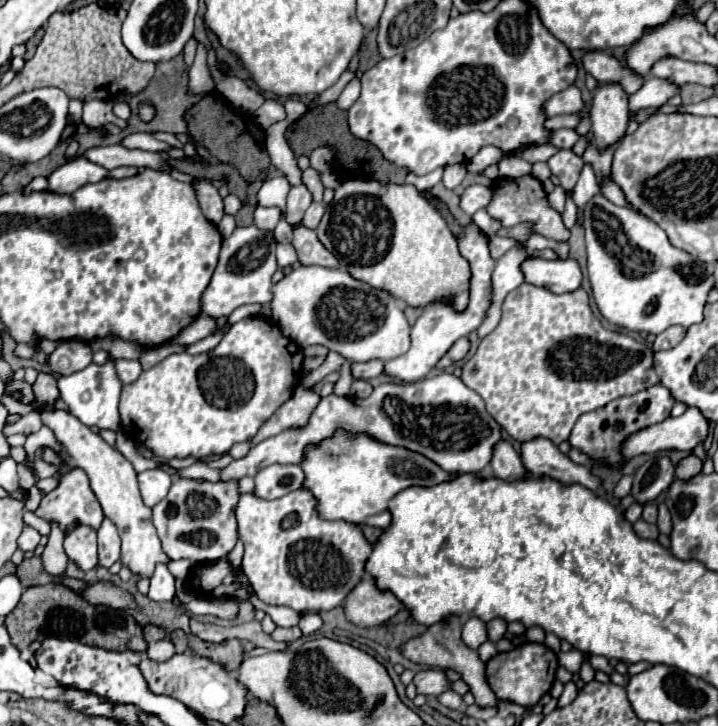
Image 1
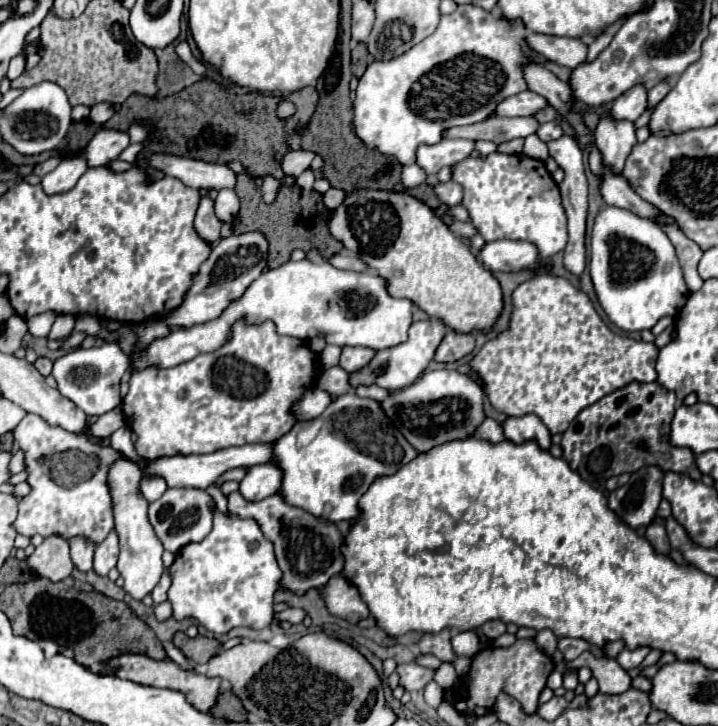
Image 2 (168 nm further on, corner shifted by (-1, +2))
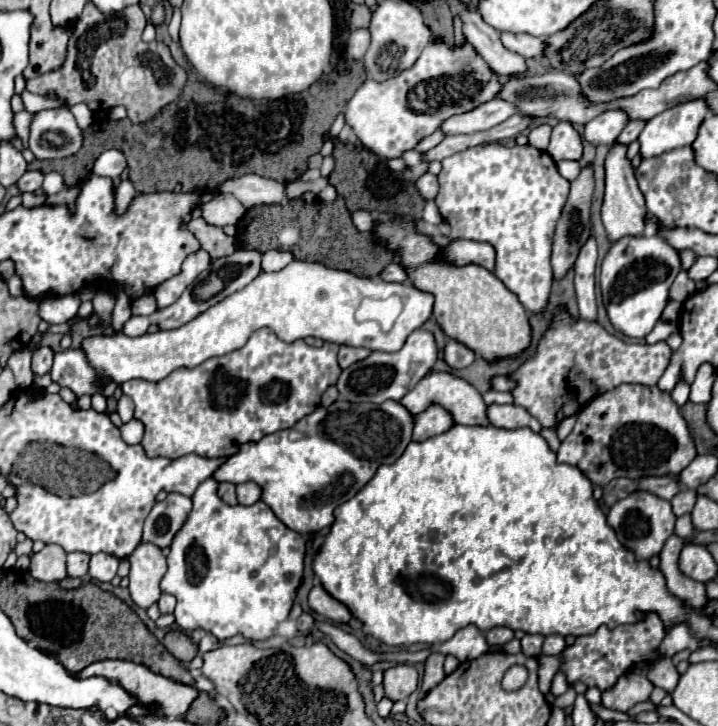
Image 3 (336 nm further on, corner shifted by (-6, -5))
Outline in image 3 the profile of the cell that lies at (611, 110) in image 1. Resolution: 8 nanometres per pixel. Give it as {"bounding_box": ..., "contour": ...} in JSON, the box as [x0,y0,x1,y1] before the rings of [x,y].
{"bounding_box":[602,143,646,241],"contour":[[[612,143],[610,151],[606,155],[606,193],[604,193],[604,203],[602,203],[602,221],[606,227],[606,233],[610,237],[610,241],[618,241],[620,237],[626,235],[642,235],[644,233],[644,217],[646,217],[646,205],[644,205],[644,197],[638,189],[636,177],[634,177],[634,167],[632,161],[626,155],[628,147],[626,145],[618,145]]]}

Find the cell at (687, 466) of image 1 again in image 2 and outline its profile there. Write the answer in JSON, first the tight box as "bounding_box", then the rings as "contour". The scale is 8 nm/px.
{"bounding_box":[563,382,695,484],"contour":[[[631,382],[581,410],[563,432],[563,458],[591,484],[623,472],[637,472],[645,464],[653,464],[663,472],[685,472],[693,464],[695,454],[689,448],[669,444],[667,432],[673,414],[675,394],[671,390],[663,388],[659,382]]]}

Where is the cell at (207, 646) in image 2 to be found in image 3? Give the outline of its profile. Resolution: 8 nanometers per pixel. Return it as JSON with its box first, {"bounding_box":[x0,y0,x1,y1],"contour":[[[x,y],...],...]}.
{"bounding_box":[162,631,198,663],"contour":[[[170,631],[162,643],[182,663],[190,663],[198,655],[198,645],[180,631]]]}

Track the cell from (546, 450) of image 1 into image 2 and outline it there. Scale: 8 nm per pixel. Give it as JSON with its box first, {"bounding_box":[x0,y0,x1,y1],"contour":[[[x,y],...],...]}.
{"bounding_box":[501,414,551,450],"contour":[[[525,414],[525,416],[507,416],[505,422],[501,424],[503,434],[511,442],[525,442],[525,440],[537,440],[537,444],[547,450],[551,446],[551,434],[547,426],[537,418],[535,414]]]}

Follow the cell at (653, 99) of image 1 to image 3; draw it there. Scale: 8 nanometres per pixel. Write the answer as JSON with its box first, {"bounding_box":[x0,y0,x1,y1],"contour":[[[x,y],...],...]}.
{"bounding_box":[584,109,630,145],"contour":[[[610,109],[606,113],[600,113],[584,127],[584,137],[592,145],[612,145],[618,137],[618,133],[628,125],[630,117],[622,113],[622,109]]]}

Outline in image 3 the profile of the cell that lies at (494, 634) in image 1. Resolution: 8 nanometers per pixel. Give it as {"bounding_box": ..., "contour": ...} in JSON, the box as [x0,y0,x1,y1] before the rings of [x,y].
{"bounding_box":[486,627,514,645],"contour":[[[494,627],[486,631],[486,641],[490,645],[504,645],[514,638],[514,631],[508,627]]]}

